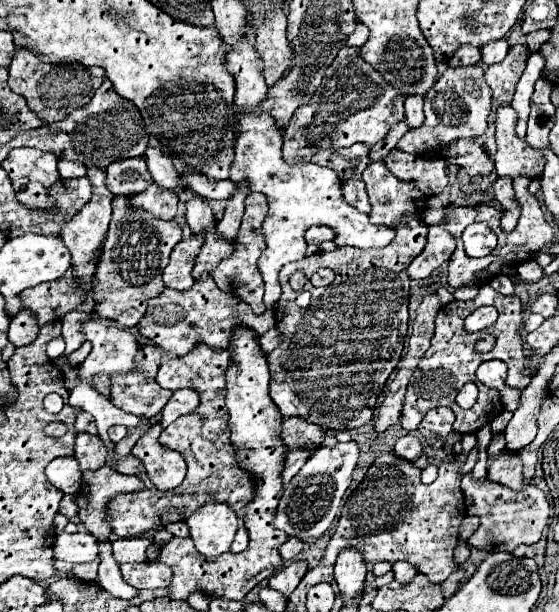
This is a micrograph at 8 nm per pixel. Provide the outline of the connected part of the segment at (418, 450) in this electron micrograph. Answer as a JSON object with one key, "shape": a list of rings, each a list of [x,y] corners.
{"shape":[[[406,434],[406,436],[398,438],[398,442],[394,446],[394,452],[400,458],[406,458],[408,462],[416,462],[418,456],[422,454],[422,446],[420,446],[420,440],[414,434]]]}

